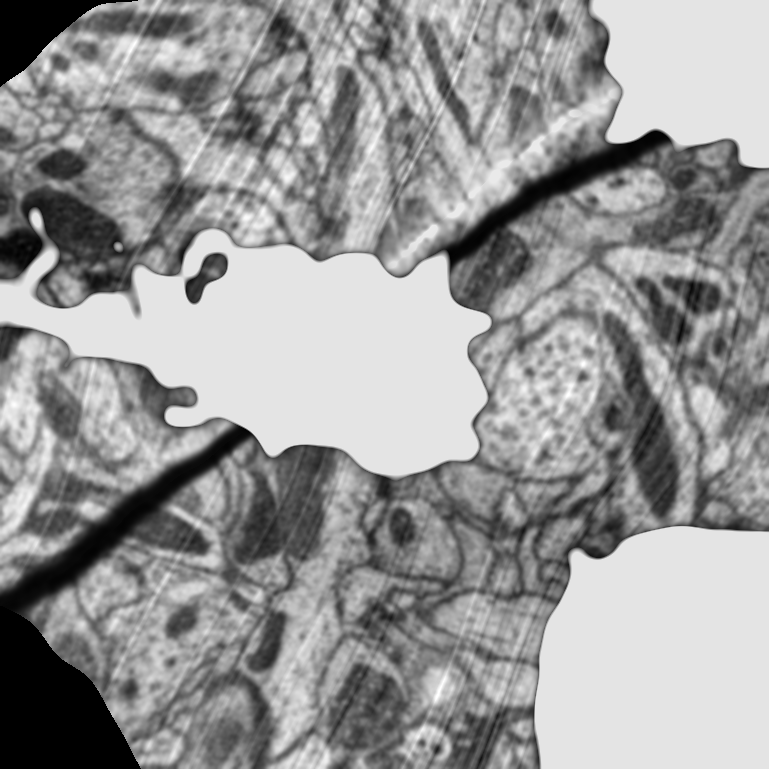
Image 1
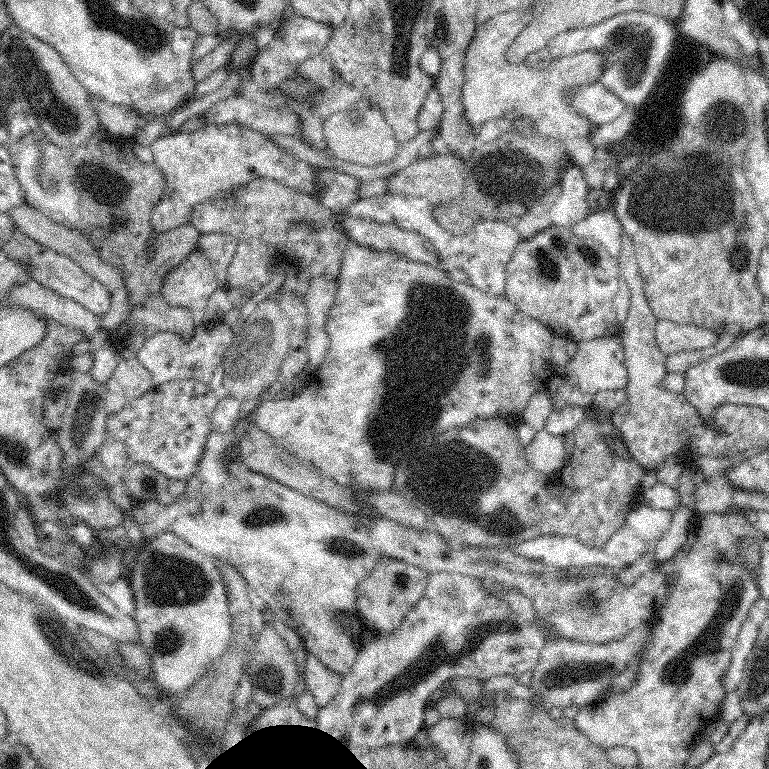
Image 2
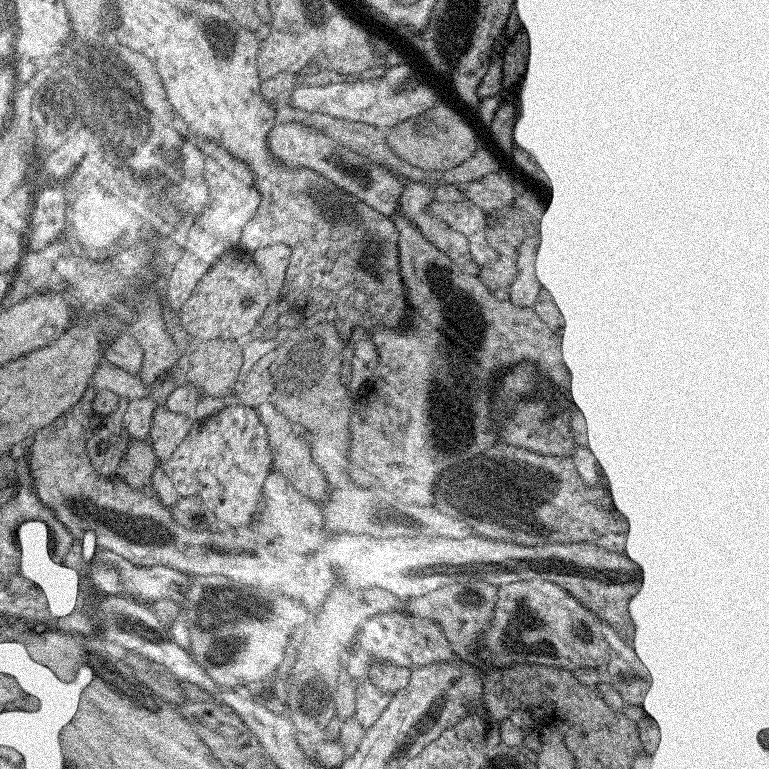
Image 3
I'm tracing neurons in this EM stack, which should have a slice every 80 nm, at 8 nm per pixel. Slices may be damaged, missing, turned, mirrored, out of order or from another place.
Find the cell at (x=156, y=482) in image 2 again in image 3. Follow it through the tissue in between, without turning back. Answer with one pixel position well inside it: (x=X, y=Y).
(x=192, y=513)

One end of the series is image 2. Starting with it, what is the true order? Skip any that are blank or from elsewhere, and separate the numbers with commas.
2, 3, 1

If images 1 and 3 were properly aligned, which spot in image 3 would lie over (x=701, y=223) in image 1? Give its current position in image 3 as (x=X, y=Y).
(x=305, y=697)

